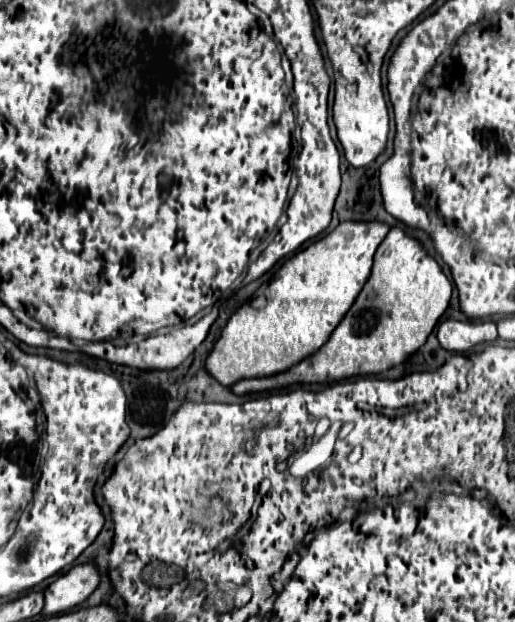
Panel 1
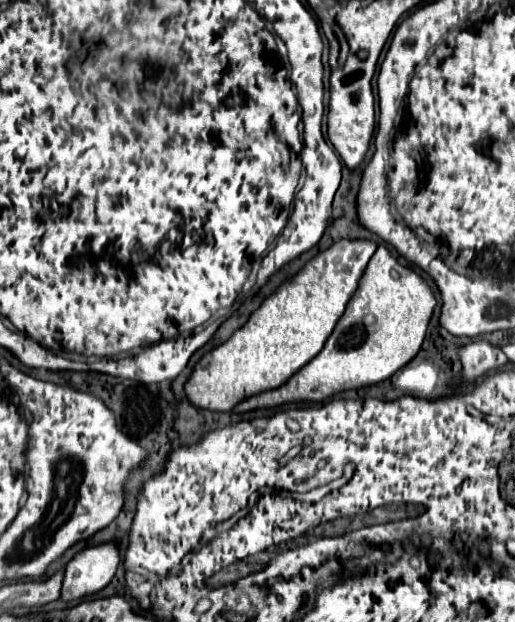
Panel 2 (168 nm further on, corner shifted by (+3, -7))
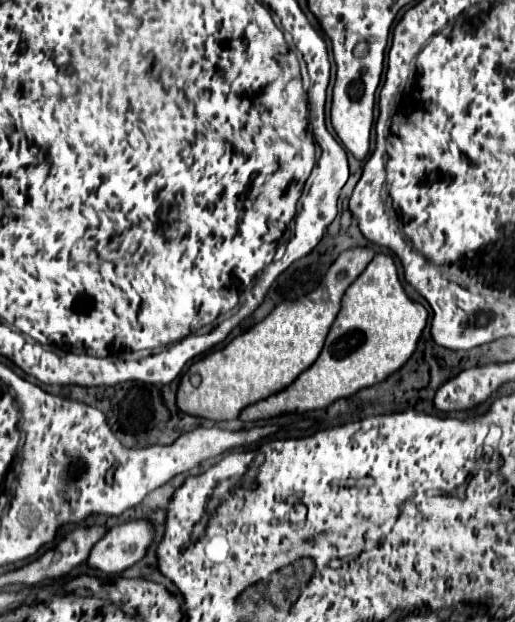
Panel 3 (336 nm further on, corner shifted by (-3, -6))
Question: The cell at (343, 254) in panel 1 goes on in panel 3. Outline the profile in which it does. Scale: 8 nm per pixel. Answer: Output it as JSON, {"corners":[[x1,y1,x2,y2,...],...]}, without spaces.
{"corners":[[353,248,337,256,323,282,305,298,277,304,259,324,243,336,233,338,223,350,215,350,191,364,183,374,177,404,185,414,207,420,233,420,239,412,289,386,321,354,323,342,341,310,341,298,349,284,365,270,375,252,371,248]]}

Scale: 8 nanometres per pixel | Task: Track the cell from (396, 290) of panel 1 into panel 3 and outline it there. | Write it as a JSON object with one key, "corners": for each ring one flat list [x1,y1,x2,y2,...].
{"corners":[[377,254,367,270,349,286,341,302,341,312,331,326,325,346,311,368,307,368,291,386,285,390,259,400,241,410,243,422,255,422,271,418,283,412,309,412,327,408,339,398,351,396,361,388,383,382,387,376,397,372,415,352,421,332,427,324,427,310,419,302,413,302,399,276,395,262,389,254]]}

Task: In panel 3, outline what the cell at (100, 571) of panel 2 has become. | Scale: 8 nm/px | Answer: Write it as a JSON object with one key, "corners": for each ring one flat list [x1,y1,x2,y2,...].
{"corners":[[131,520,111,528,93,548,87,558,89,568,103,574,121,574,139,562,153,542,153,528,145,520]]}

